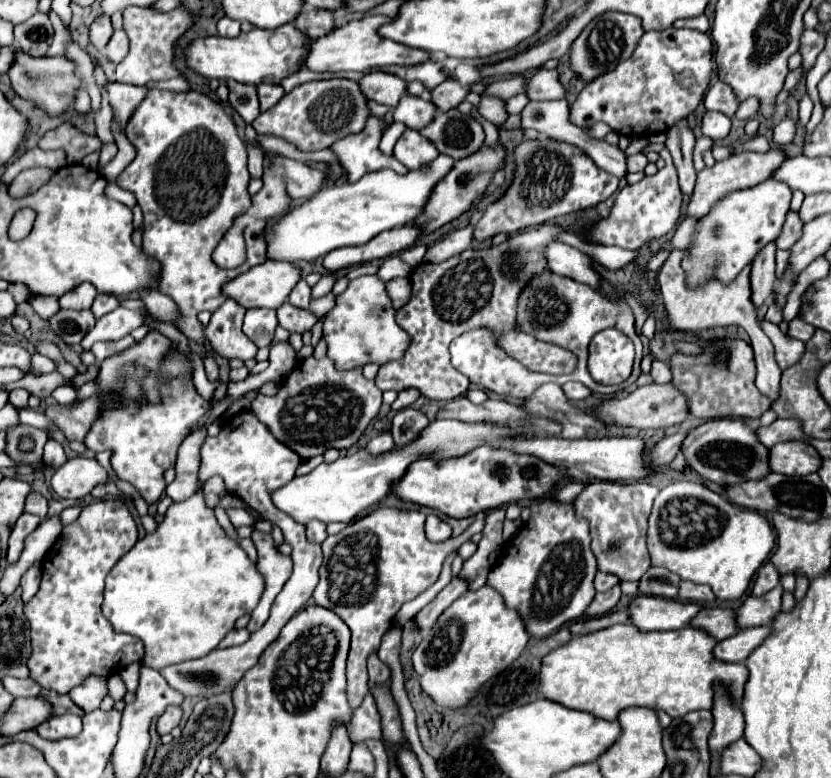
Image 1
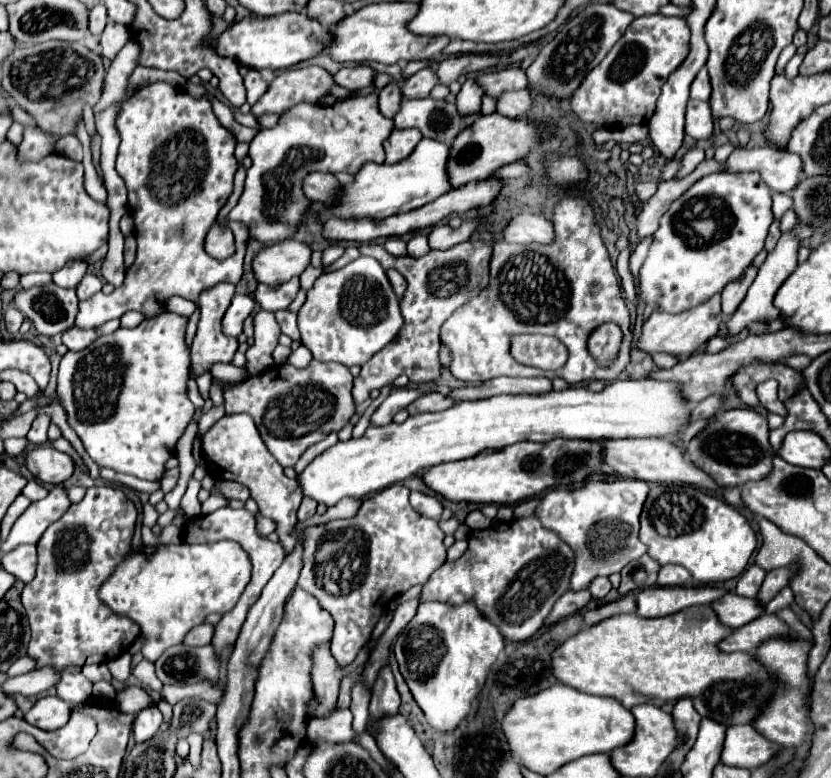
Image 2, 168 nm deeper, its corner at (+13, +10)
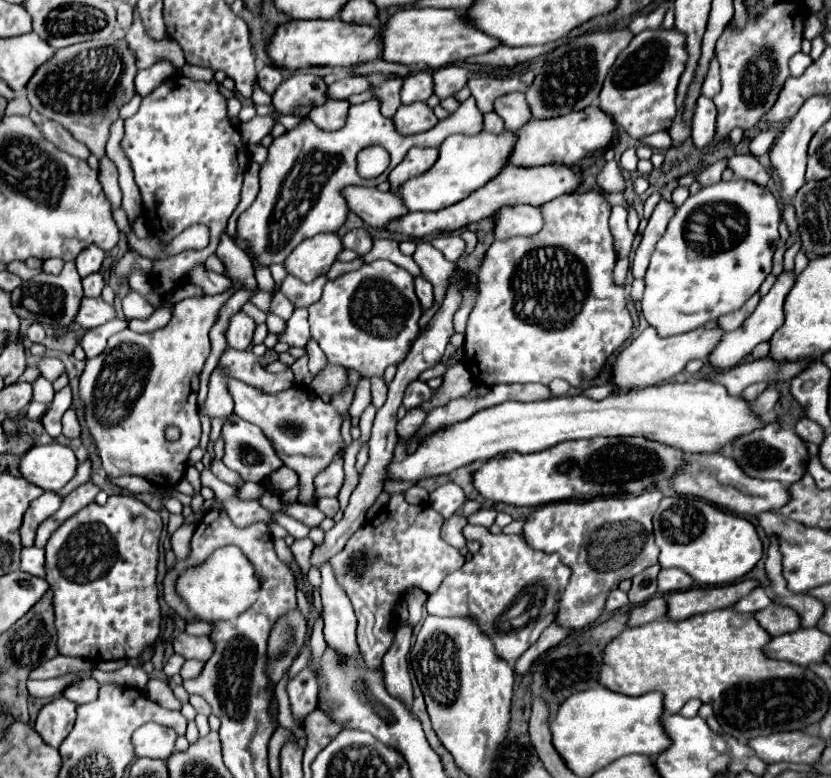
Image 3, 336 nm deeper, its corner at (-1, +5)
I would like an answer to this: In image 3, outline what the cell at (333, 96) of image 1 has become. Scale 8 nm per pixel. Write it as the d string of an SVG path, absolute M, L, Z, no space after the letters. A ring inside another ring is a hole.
M292 75L272 93L272 105L280 115L304 117L310 107L326 101L326 83L316 75Z

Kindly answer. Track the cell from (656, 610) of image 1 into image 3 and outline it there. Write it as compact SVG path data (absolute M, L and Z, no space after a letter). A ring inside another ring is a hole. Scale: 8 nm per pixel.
M744 579L724 587L692 587L686 591L676 591L668 595L668 617L670 619L688 619L698 613L708 613L714 609L732 607L740 597L756 589L760 581Z

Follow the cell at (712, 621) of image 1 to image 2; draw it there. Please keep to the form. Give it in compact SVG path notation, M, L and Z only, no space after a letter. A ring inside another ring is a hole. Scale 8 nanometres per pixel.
M734 592L724 594L722 598L718 598L716 602L710 604L712 610L716 612L718 620L728 626L728 628L740 628L746 622L758 618L758 614L764 612L764 608L758 606L758 602L754 598L742 598Z

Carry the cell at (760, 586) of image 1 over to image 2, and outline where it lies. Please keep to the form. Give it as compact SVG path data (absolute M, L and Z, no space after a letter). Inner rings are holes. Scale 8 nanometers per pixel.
M758 564L748 566L748 568L746 568L746 572L740 576L738 586L736 586L736 590L734 590L734 592L736 592L738 596L754 598L754 596L758 594L758 588L760 588L760 584L762 584L762 580L764 580L764 576L766 576L766 572L764 572Z

